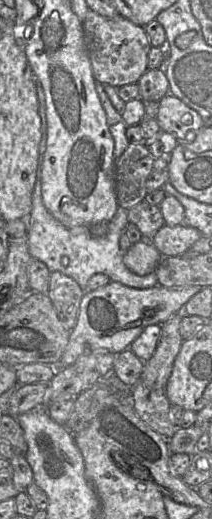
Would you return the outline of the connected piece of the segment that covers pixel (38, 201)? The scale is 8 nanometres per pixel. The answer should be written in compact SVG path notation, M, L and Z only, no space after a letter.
M46 142L39 144L39 159L36 182L32 194L32 210L28 216L28 249L30 256L46 264L50 272L59 271L74 279L87 291L90 278L98 273L107 275L111 281L125 286L148 289L158 284L156 272L139 276L131 272L124 264L124 252L120 249L119 240L126 231L128 209L118 207L114 217L108 223L108 232L103 237L91 235L89 226L66 227L60 223L45 207L42 199L43 155Z

